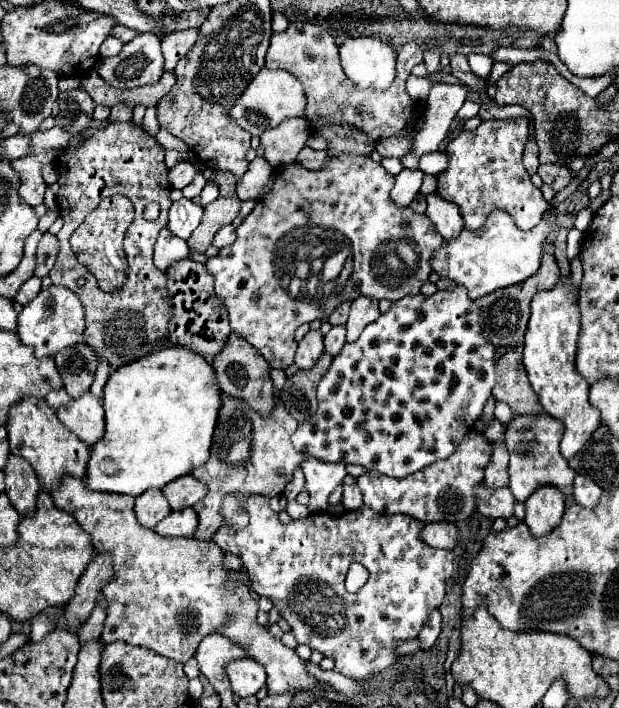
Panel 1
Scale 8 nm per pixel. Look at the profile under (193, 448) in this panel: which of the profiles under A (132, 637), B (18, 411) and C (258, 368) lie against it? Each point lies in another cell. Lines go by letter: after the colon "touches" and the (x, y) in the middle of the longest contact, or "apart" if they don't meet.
A: touches (105, 491)
B: touches (86, 461)
C: touches (215, 376)

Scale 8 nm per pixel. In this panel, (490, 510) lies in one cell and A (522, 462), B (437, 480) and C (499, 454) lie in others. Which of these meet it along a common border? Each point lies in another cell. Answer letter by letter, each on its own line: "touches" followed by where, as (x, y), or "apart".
A: touches (511, 492)
B: touches (474, 494)
C: touches (494, 489)

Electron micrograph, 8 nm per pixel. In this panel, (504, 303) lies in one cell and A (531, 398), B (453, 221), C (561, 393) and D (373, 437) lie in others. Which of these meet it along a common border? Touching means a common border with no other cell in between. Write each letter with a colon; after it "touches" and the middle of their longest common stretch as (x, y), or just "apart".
A: touches (511, 347)
B: apart
C: touches (530, 305)
D: touches (483, 328)

